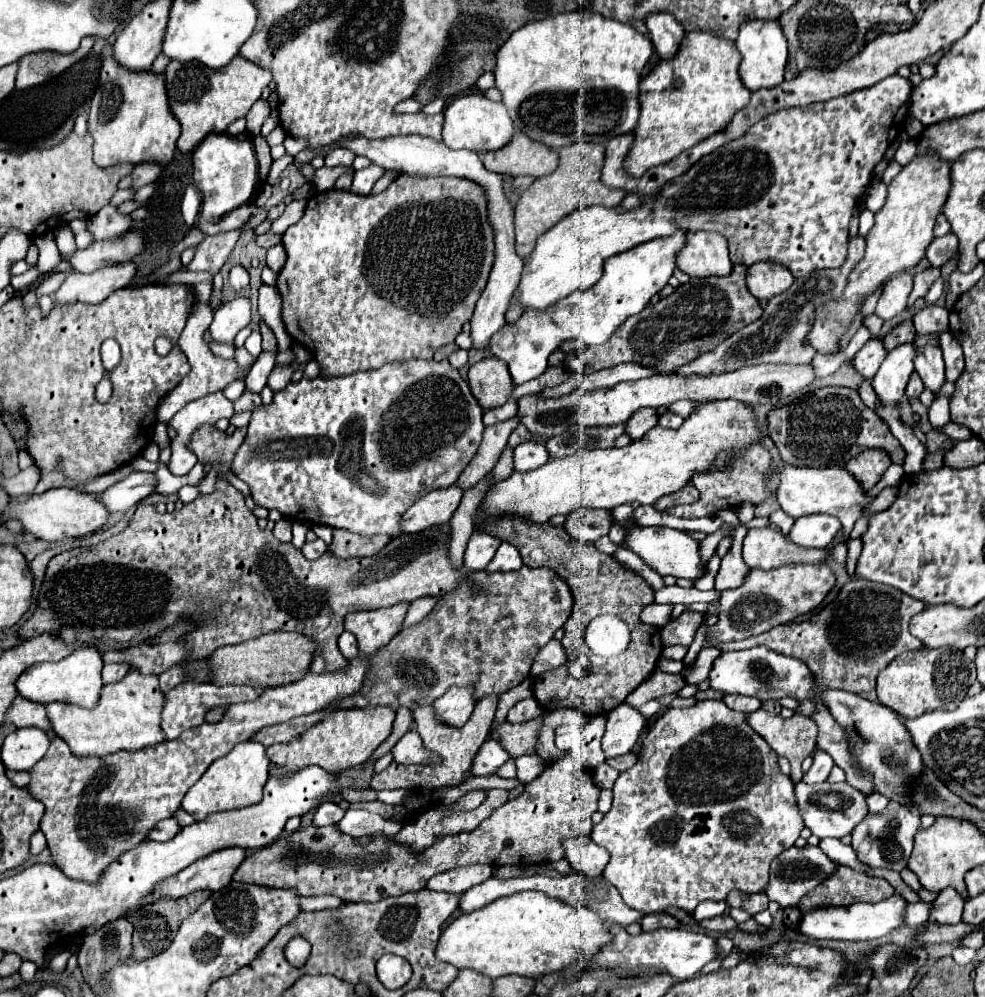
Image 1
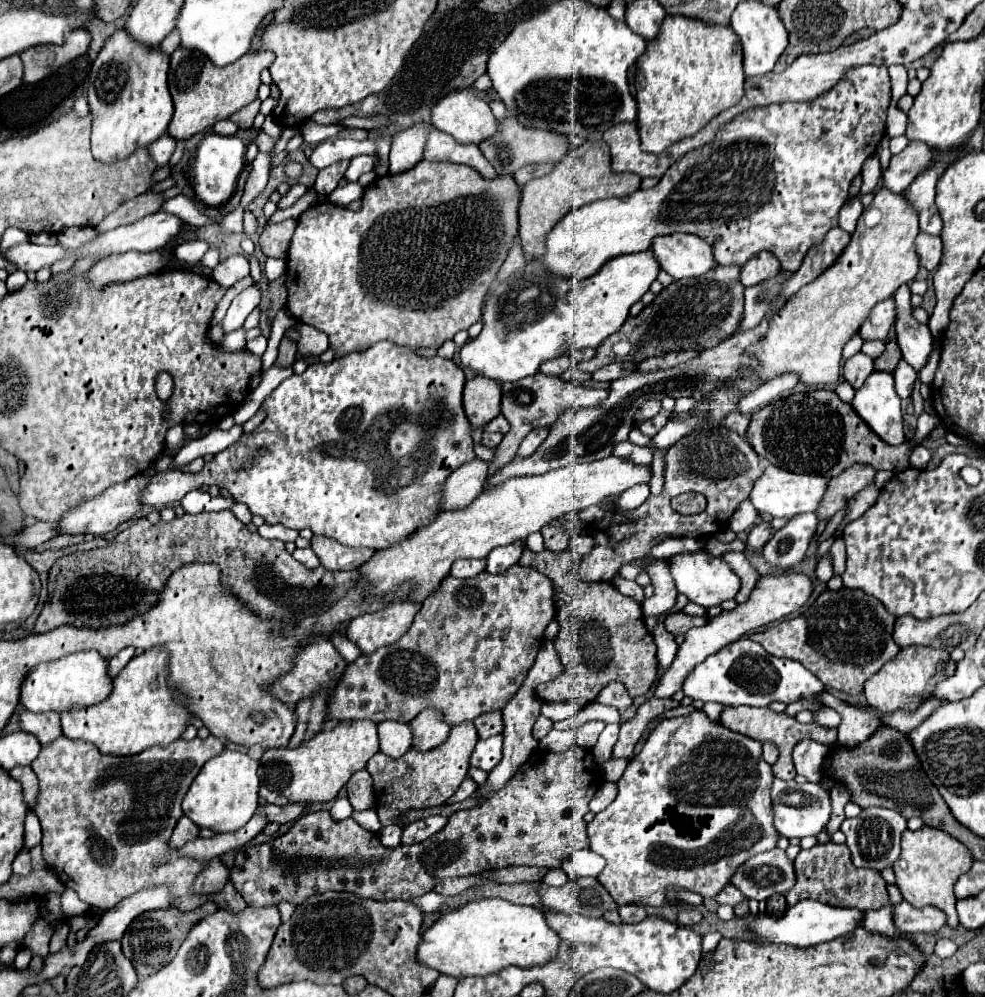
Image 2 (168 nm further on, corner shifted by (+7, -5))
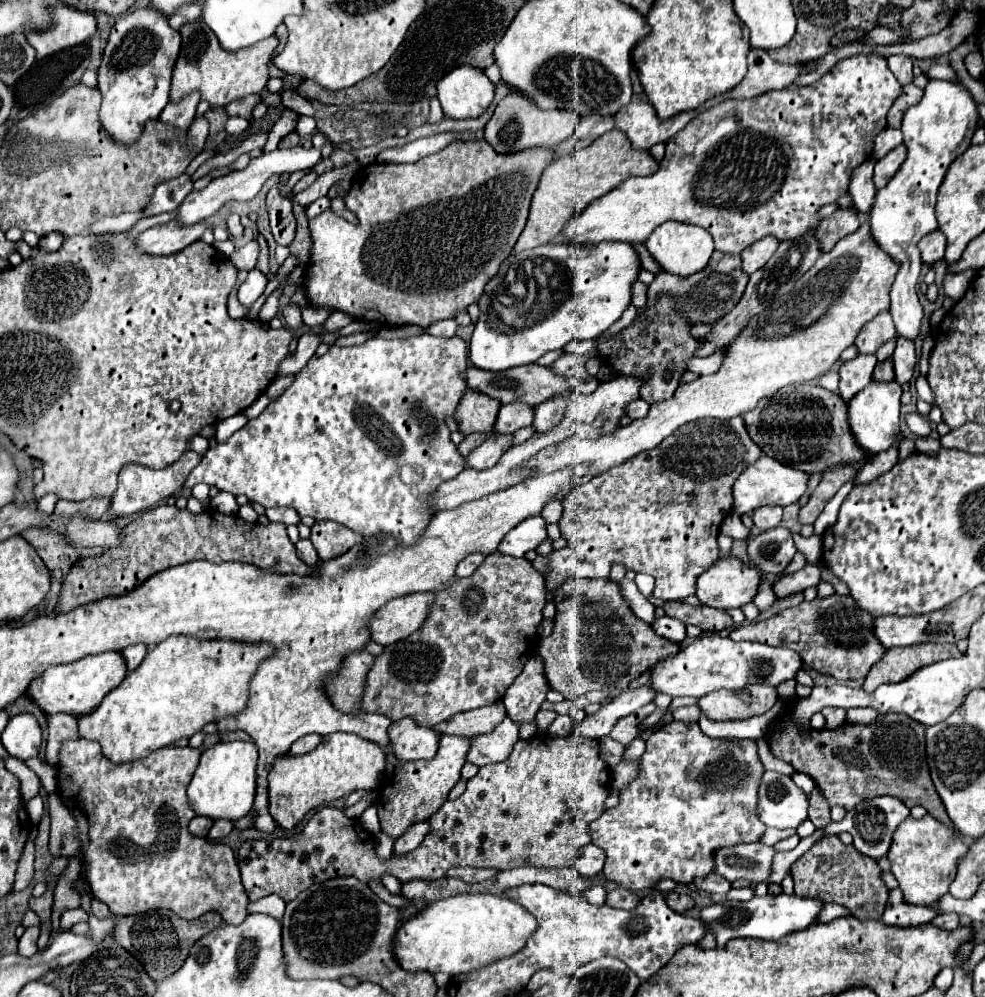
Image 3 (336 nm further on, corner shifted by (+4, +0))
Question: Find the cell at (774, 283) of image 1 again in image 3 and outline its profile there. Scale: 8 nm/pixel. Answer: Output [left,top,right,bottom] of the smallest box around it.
[741,236,779,274]

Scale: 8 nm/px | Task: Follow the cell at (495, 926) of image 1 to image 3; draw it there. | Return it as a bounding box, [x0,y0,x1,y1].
[395,894,535,976]

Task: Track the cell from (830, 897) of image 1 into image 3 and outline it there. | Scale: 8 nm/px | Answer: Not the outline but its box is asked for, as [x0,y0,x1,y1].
[791,836,889,920]

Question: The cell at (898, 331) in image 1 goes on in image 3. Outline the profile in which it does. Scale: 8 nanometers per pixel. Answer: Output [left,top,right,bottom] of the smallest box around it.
[873,360,895,380]

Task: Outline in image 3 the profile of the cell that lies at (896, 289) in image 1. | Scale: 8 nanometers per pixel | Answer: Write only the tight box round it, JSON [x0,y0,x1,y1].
[855,310,897,354]

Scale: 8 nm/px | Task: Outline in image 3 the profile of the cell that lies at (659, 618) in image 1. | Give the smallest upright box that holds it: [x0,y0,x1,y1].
[545,416,763,600]

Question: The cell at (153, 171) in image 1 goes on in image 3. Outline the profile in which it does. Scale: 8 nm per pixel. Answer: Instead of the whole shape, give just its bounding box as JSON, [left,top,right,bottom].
[161,94,199,130]

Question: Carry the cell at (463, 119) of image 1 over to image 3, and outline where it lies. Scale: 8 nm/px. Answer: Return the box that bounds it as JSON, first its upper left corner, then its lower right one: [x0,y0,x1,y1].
[437,66,495,120]

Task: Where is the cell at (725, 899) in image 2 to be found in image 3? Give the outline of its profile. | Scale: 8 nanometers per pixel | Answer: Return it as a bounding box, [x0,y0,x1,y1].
[693,874,731,896]

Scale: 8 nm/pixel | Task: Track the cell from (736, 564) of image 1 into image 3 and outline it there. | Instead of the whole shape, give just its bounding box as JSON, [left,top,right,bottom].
[753,578,777,610]

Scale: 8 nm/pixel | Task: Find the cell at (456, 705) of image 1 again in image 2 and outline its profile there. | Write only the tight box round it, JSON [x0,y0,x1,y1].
[410,709,450,751]

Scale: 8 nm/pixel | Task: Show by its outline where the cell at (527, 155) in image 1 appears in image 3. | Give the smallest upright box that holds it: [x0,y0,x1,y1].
[485,92,579,154]

